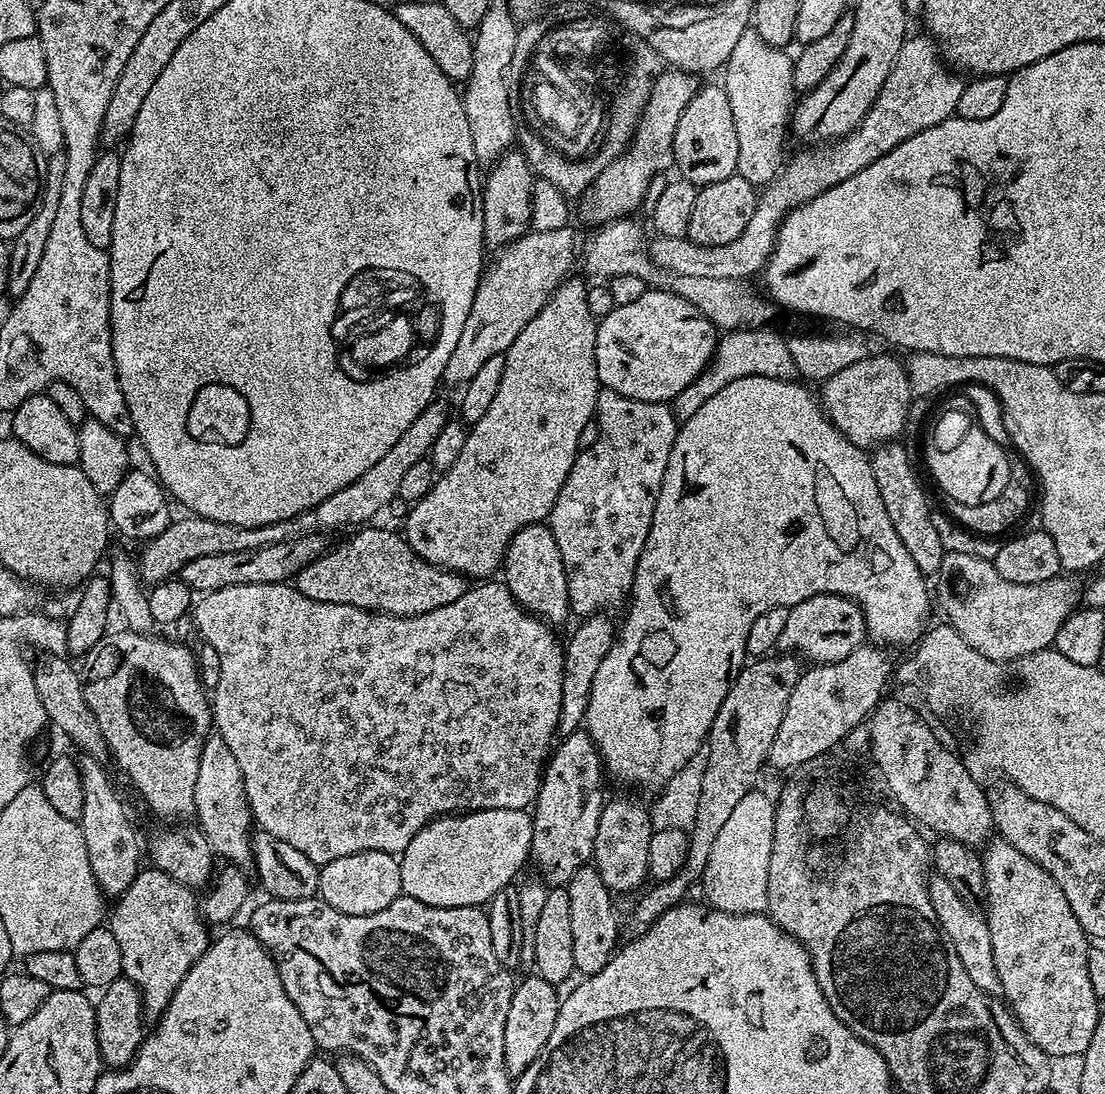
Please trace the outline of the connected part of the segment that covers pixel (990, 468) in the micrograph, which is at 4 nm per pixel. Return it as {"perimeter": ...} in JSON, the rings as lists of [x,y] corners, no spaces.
{"perimeter":[[[956,408],[937,418],[924,444],[924,460],[933,482],[945,492],[945,497],[966,506],[982,506],[982,502],[998,498],[1013,479],[1008,456],[996,445],[995,438],[970,413]]]}

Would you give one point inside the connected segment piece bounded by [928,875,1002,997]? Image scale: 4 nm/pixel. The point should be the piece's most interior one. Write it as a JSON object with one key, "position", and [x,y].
{"position":[968,933]}

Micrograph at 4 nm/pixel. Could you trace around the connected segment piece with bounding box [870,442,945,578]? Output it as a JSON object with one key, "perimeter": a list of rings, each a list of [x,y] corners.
{"perimeter":[[[889,442],[873,451],[870,456],[872,462],[872,473],[874,482],[878,482],[878,494],[882,494],[882,506],[886,506],[886,514],[890,518],[890,523],[898,533],[898,542],[906,546],[906,554],[914,558],[914,566],[924,572],[925,577],[935,577],[936,571],[942,566],[944,557],[944,547],[941,539],[938,538],[937,529],[934,521],[930,518],[930,505],[928,505],[928,496],[924,493],[924,488],[920,485],[920,480],[916,477],[916,472],[912,469],[912,460],[908,457],[906,449],[900,445],[900,442]]]}

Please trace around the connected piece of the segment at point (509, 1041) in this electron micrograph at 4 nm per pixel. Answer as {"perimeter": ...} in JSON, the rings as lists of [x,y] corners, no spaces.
{"perimeter":[[[528,974],[524,981],[517,983],[510,998],[510,1011],[506,1014],[506,1038],[504,1039],[504,1057],[508,1075],[515,1078],[522,1075],[542,1054],[547,1046],[554,1022],[558,1022],[560,1002],[562,999],[557,985],[546,982],[540,976]]]}

